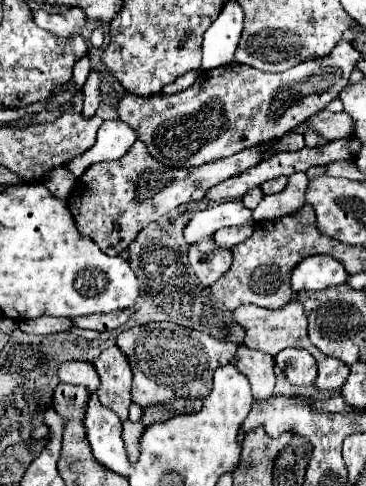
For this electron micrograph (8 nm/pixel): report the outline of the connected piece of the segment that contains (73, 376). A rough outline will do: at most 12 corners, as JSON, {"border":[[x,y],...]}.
{"border":[[88,361],[60,363],[62,383],[98,387],[98,373]]}

